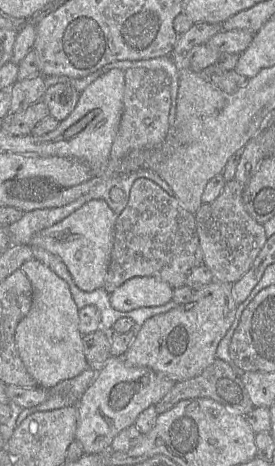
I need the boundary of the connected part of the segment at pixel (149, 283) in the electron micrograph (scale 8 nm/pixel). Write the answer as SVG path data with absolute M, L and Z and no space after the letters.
M153 276L133 277L110 293L110 304L118 311L164 305L172 300L174 288Z

